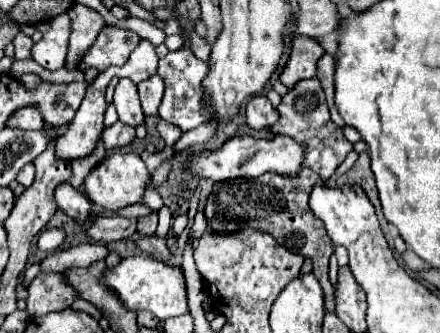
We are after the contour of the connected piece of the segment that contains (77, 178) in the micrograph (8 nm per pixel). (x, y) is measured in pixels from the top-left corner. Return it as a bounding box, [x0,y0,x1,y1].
[66,139,106,189]

